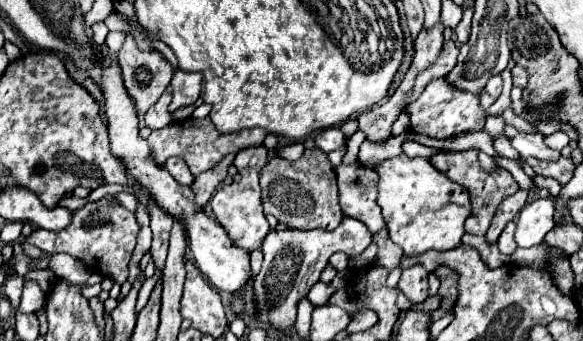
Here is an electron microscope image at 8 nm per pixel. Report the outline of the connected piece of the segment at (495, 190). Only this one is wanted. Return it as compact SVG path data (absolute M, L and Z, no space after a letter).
M468 150L468 152L440 152L436 156L430 158L432 166L436 166L440 172L444 172L448 178L452 178L456 184L464 186L470 192L472 198L472 206L474 206L474 214L466 220L466 232L468 234L480 234L484 236L492 216L496 214L500 202L504 198L510 198L512 194L516 194L516 190L520 188L518 182L512 178L512 174L508 170L496 170L496 174L488 174L482 170L480 162L478 162L478 150Z

